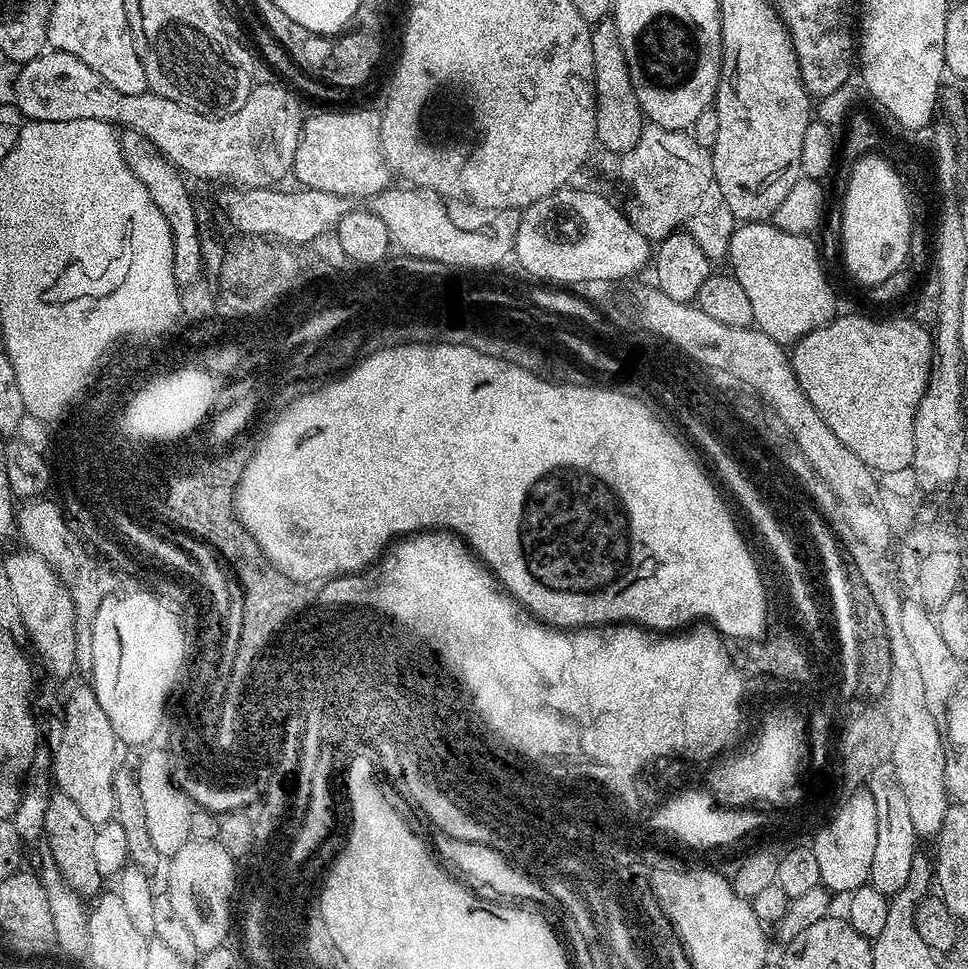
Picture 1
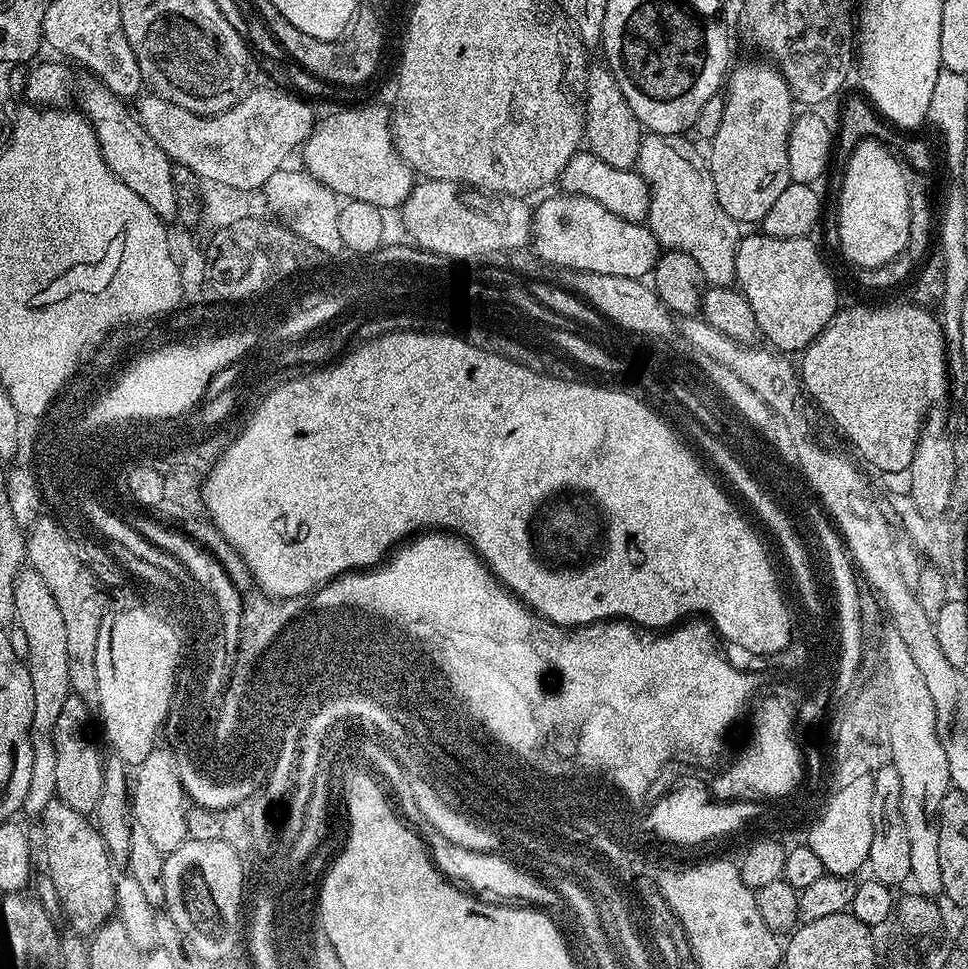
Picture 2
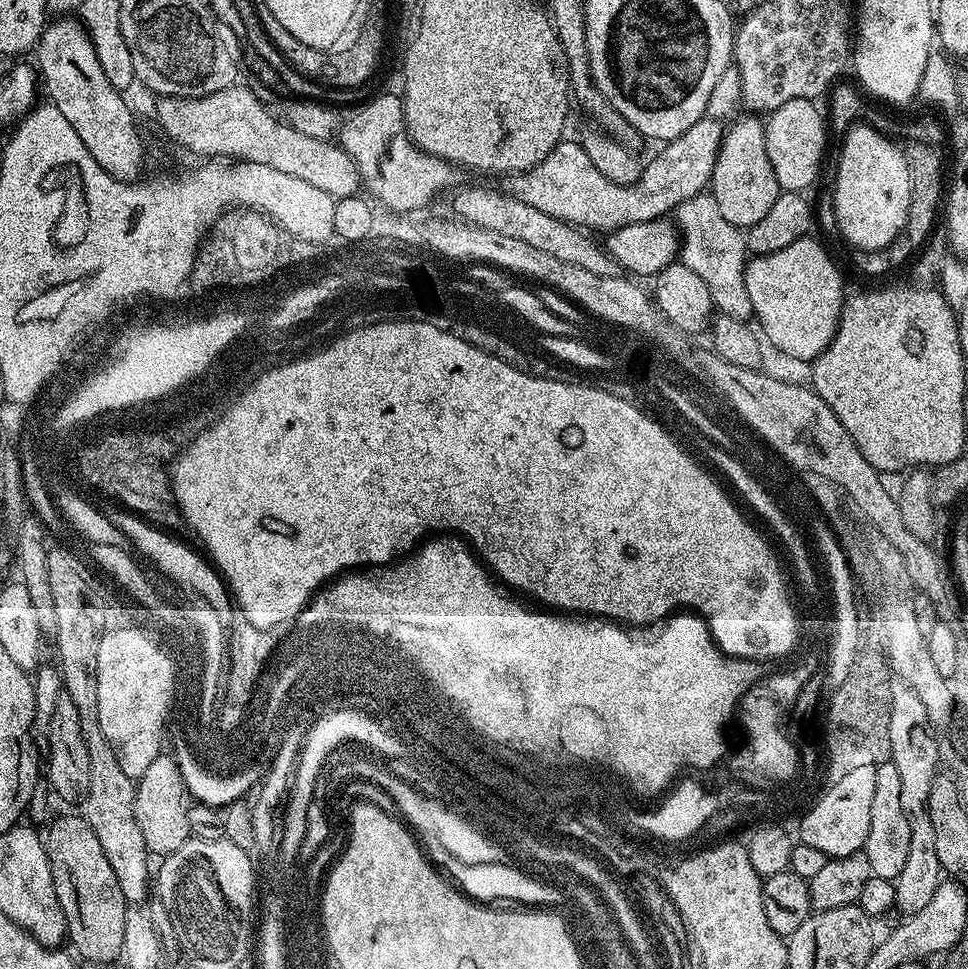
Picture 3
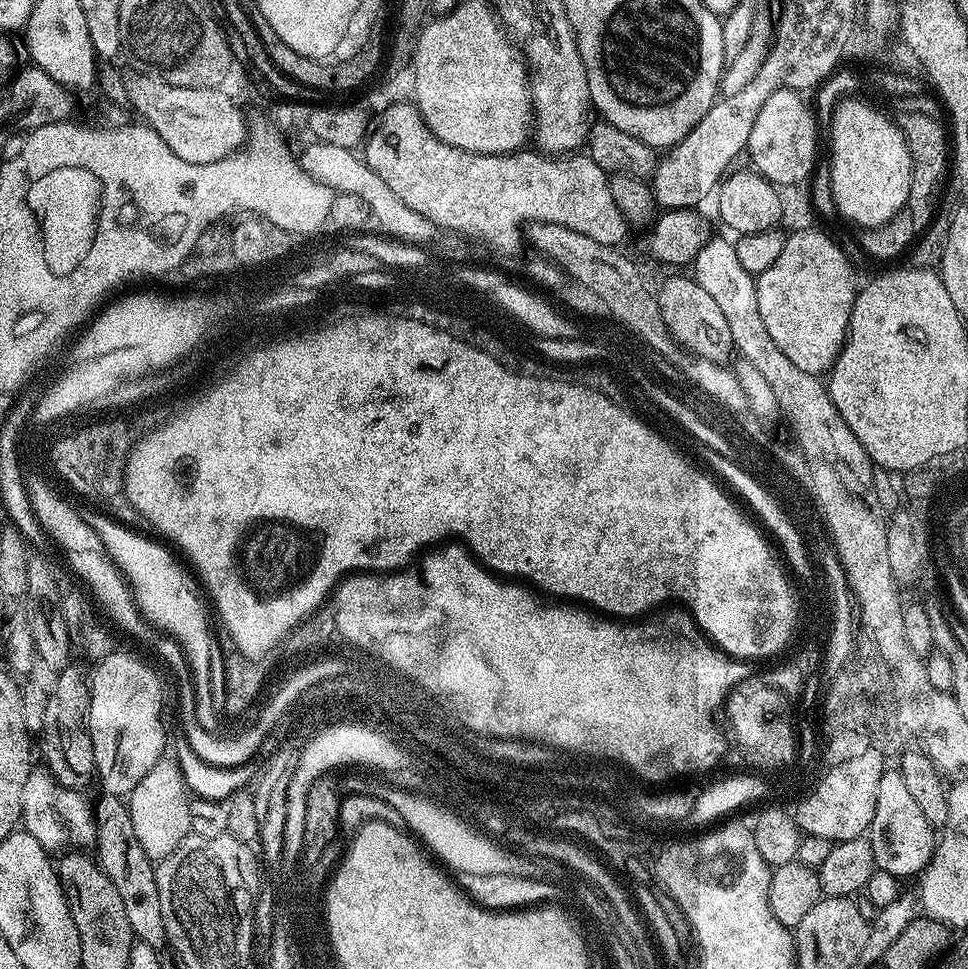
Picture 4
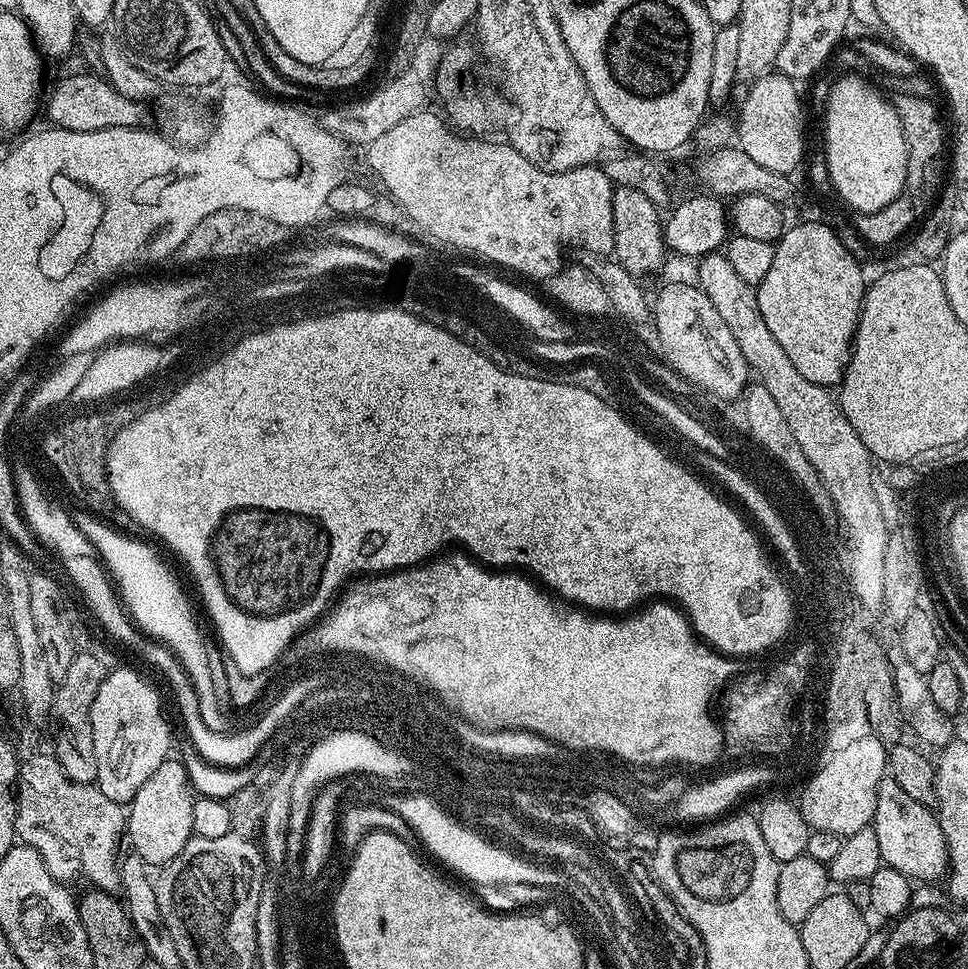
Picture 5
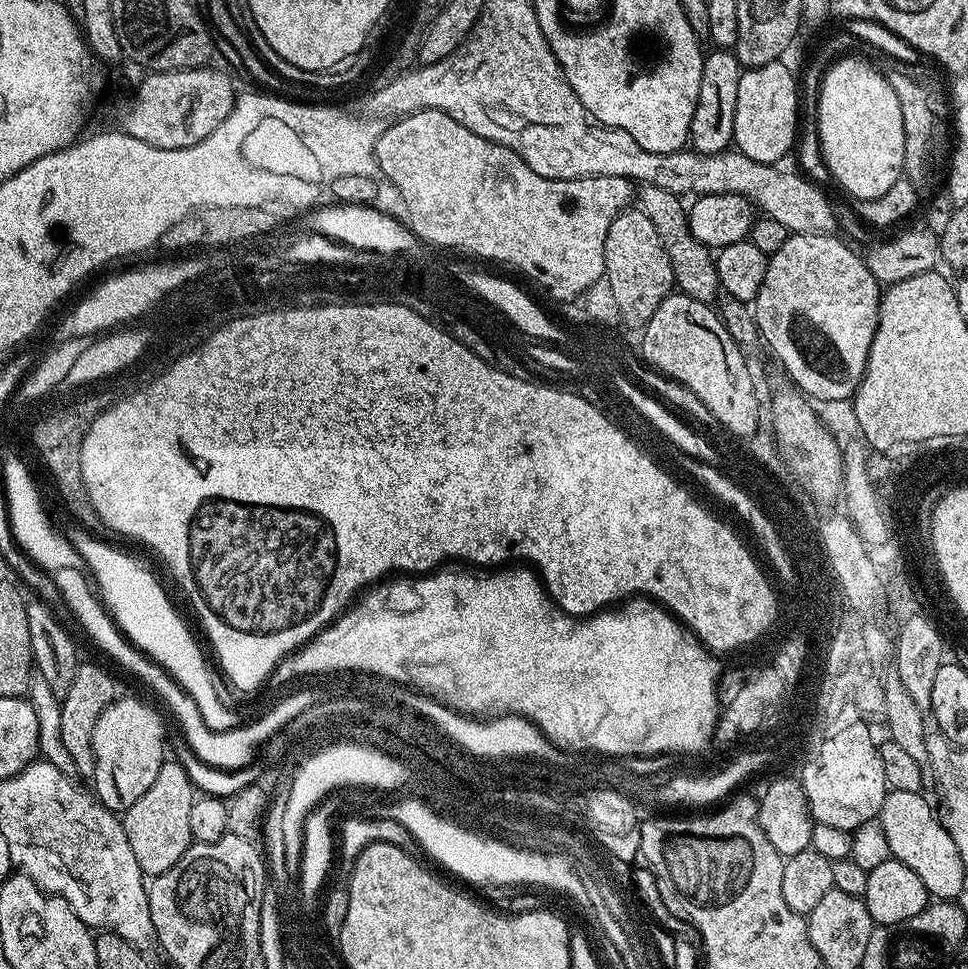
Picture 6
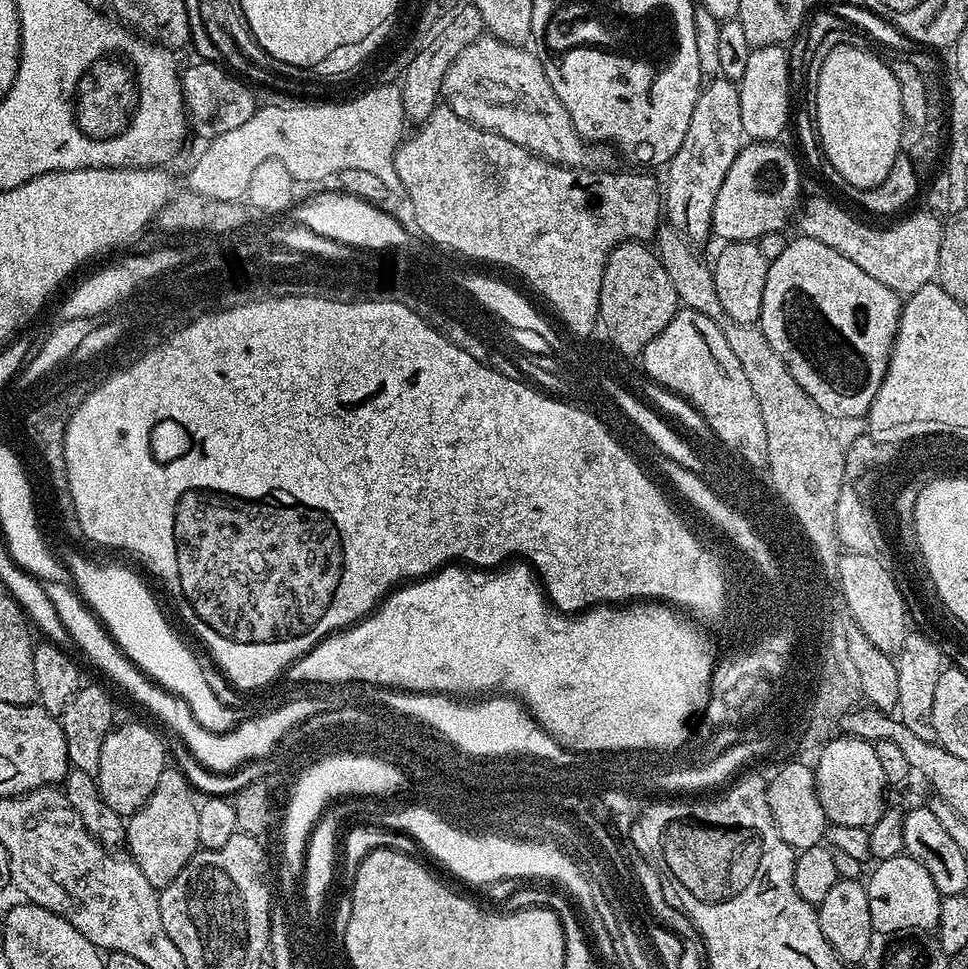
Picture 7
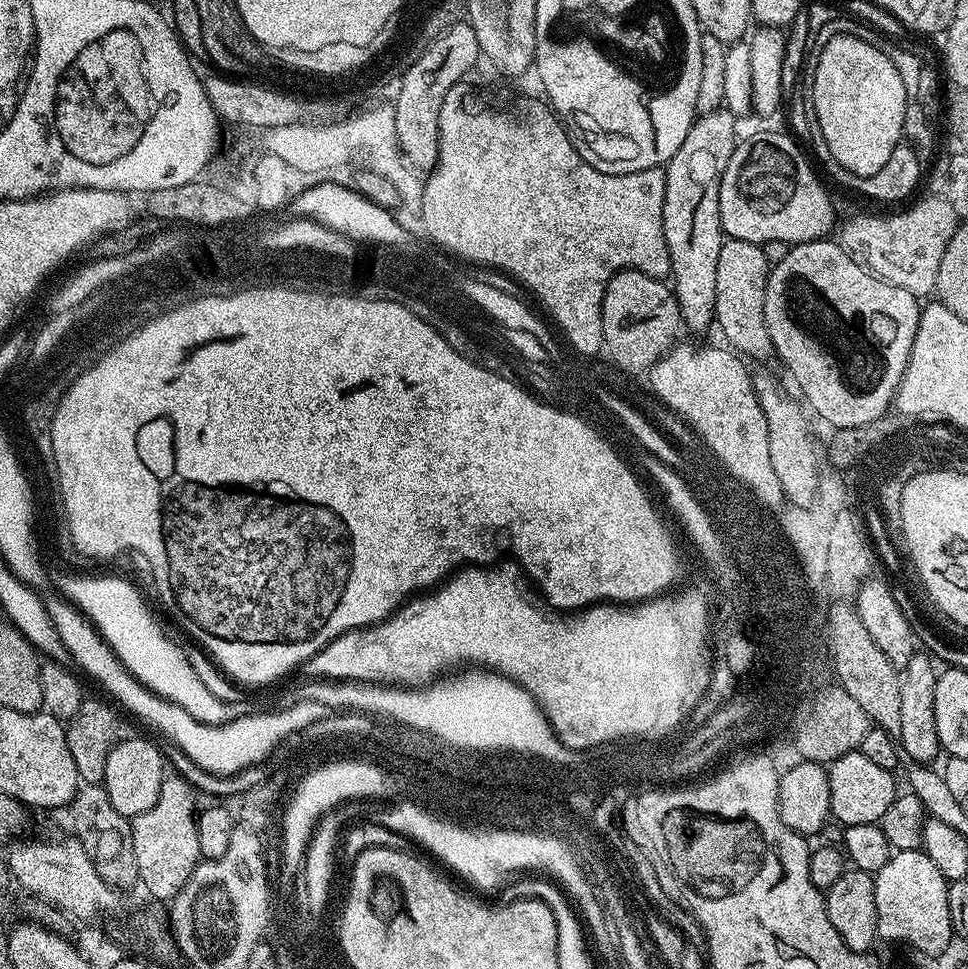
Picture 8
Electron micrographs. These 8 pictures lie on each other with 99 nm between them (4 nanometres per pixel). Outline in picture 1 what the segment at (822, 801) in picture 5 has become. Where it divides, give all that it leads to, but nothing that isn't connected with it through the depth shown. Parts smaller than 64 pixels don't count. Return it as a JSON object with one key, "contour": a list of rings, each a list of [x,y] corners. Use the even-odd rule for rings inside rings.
{"contour":[[[868,790],[859,791],[852,796],[852,804],[845,806],[844,812],[840,812],[836,816],[836,820],[830,822],[830,827],[827,830],[822,830],[820,844],[816,844],[816,853],[820,855],[821,885],[833,894],[839,894],[839,892],[850,894],[855,888],[869,883],[870,866],[874,862],[876,843],[878,843],[878,810],[874,810],[871,792]]]}

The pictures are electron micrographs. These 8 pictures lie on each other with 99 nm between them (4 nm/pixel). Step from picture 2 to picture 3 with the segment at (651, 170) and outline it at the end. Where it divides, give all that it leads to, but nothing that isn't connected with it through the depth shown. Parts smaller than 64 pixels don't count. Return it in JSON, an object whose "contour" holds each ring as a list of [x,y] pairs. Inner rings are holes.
{"contour":[[[701,194],[677,205],[674,223],[681,235],[679,263],[690,266],[690,270],[706,282],[715,311],[726,316],[751,317],[752,303],[750,294],[746,294],[744,273],[744,265],[750,256],[745,233],[726,222],[722,210],[718,210],[718,202],[714,202],[710,194]]]}

